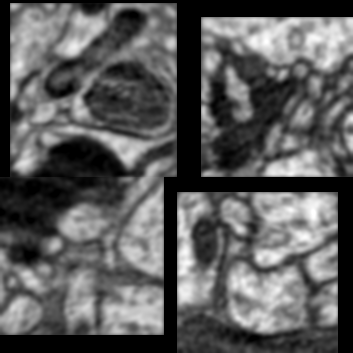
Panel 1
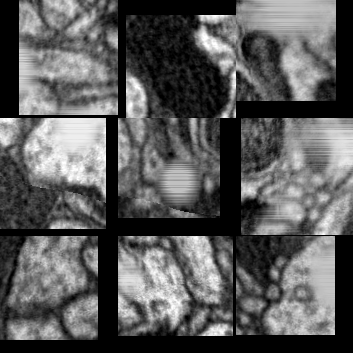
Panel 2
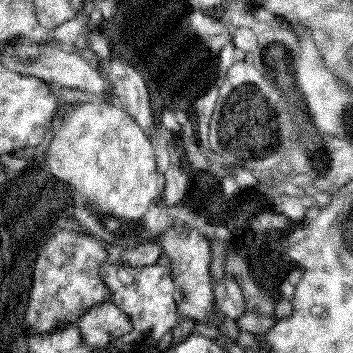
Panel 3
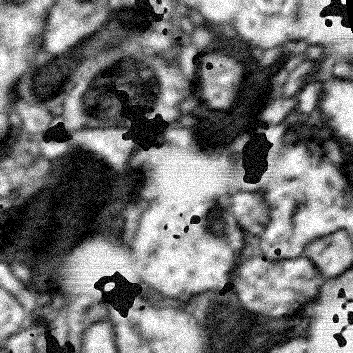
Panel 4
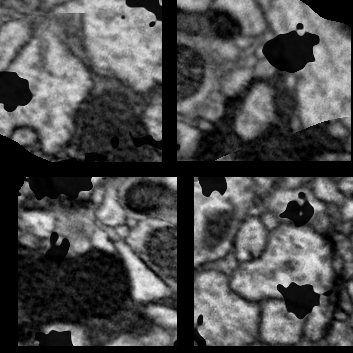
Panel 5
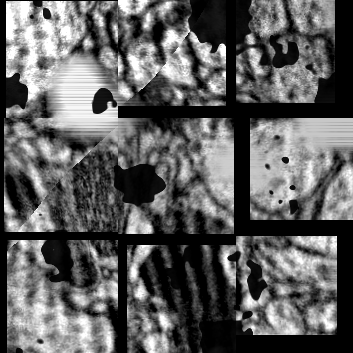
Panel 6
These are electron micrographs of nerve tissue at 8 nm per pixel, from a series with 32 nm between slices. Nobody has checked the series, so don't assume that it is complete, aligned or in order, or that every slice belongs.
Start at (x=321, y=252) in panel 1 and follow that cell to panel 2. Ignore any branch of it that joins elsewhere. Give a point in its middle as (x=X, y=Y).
(x=87, y=316)

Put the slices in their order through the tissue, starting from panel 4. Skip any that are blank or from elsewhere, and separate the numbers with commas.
4, 5, 6, 1, 2, 3

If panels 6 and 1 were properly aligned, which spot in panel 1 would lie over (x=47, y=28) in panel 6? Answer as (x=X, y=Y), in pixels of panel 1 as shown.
(x=333, y=24)

